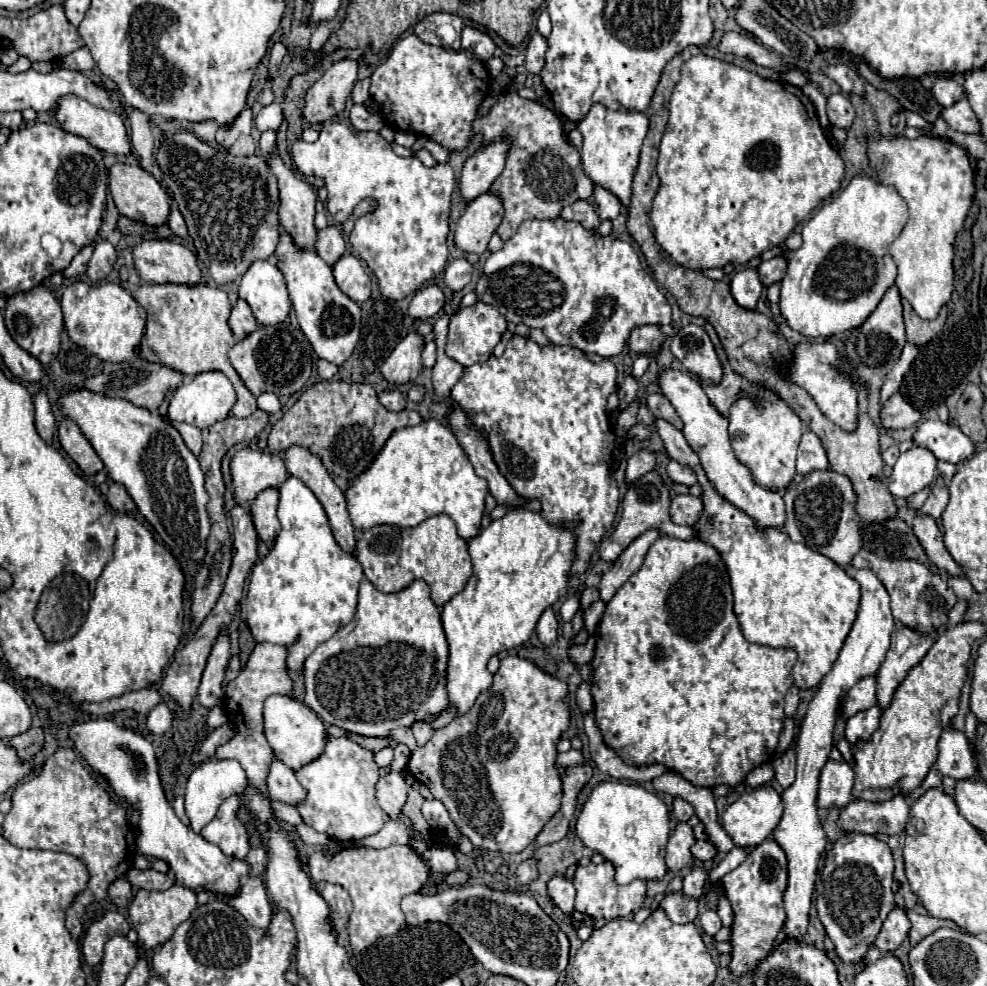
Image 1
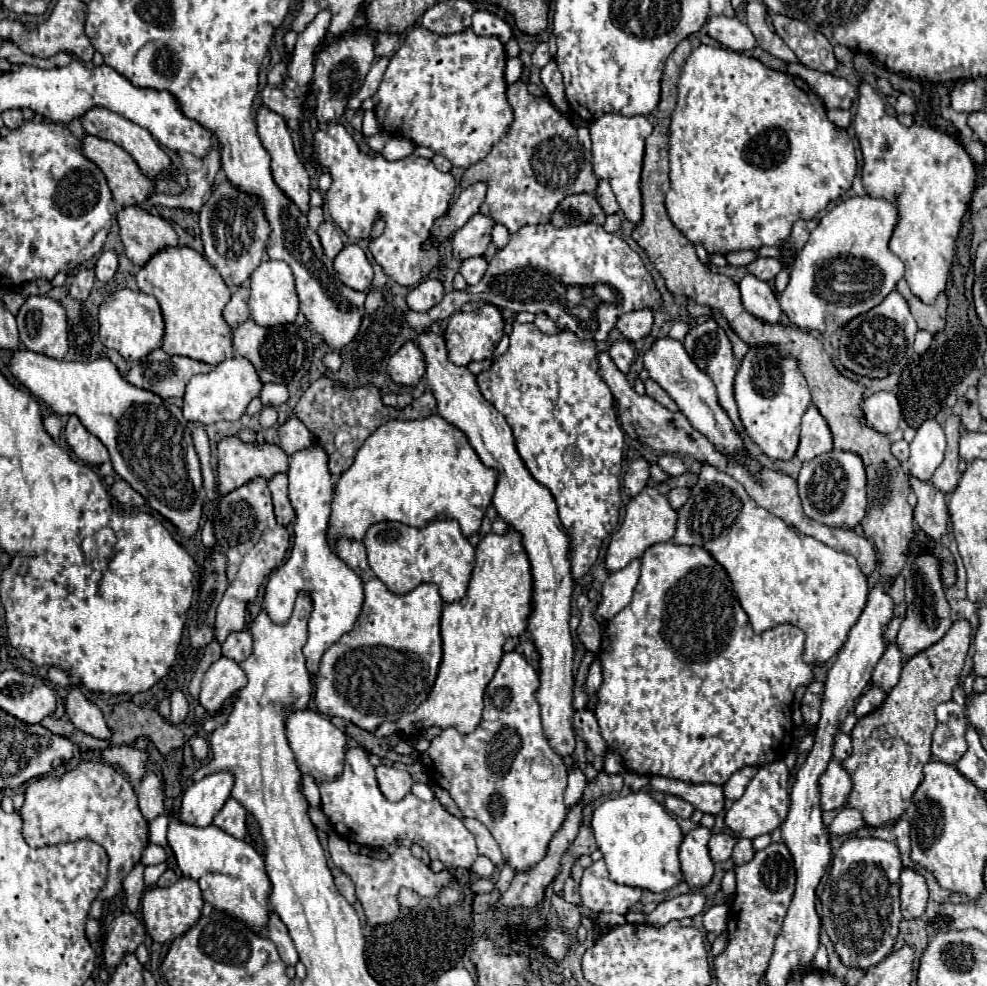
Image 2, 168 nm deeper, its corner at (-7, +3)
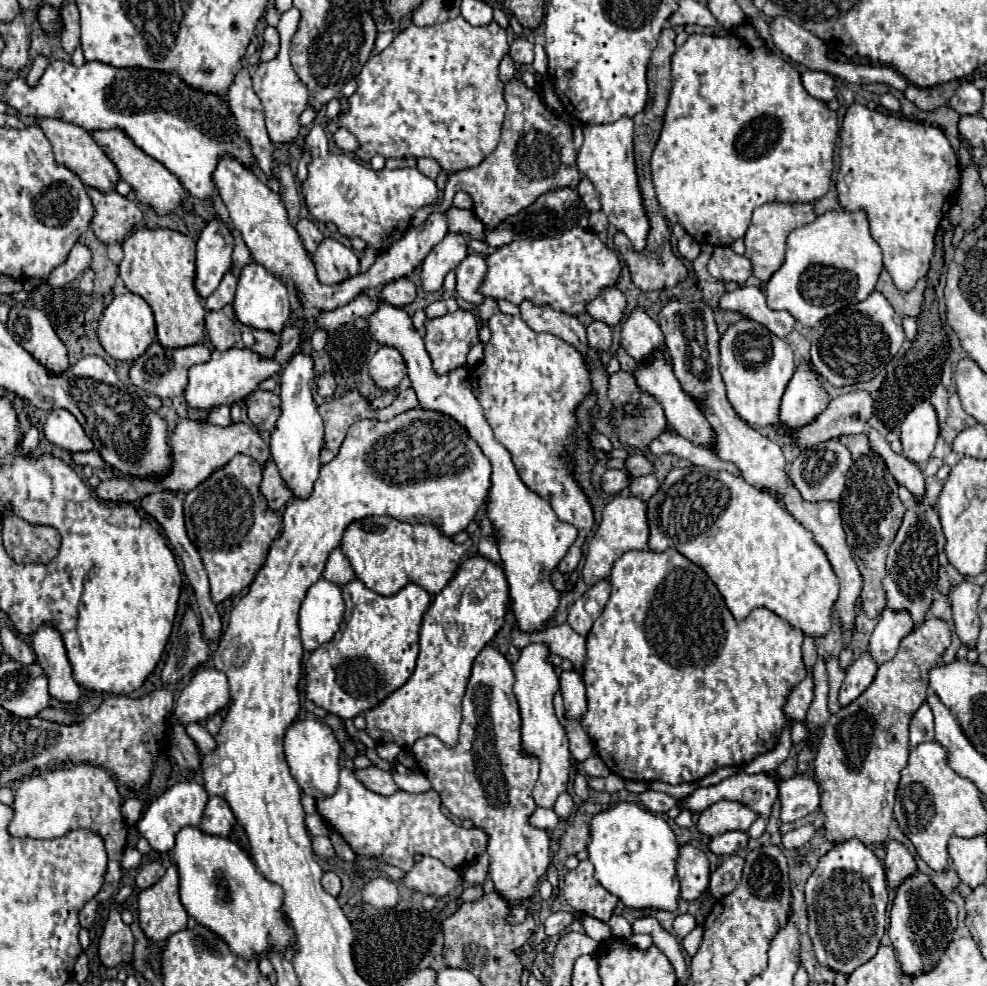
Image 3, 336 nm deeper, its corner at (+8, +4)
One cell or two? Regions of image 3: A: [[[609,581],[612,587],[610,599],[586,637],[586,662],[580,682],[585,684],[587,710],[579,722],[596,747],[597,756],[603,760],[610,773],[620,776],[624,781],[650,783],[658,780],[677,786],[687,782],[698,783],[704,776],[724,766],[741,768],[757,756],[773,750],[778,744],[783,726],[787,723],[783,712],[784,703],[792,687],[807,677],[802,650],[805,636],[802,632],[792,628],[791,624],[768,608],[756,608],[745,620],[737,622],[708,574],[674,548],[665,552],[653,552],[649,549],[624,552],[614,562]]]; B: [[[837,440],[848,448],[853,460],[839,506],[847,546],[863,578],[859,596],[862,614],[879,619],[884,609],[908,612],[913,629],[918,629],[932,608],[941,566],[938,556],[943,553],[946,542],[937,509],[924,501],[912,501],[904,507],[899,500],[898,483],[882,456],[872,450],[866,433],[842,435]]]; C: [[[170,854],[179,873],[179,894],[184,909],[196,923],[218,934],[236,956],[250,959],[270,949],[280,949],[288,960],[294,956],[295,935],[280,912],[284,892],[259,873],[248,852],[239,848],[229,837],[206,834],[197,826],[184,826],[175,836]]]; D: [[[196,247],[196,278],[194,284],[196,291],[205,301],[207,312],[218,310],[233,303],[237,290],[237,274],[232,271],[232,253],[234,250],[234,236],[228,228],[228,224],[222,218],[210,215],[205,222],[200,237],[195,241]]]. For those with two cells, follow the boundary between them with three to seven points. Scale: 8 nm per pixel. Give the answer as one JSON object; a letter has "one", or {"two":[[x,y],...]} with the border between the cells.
{"A":"one","B":{"two":[[906,508],[885,560],[886,572],[881,583],[886,608]]},"C":"one","D":{"two":[[231,270],[221,278],[219,284],[204,300]]}}

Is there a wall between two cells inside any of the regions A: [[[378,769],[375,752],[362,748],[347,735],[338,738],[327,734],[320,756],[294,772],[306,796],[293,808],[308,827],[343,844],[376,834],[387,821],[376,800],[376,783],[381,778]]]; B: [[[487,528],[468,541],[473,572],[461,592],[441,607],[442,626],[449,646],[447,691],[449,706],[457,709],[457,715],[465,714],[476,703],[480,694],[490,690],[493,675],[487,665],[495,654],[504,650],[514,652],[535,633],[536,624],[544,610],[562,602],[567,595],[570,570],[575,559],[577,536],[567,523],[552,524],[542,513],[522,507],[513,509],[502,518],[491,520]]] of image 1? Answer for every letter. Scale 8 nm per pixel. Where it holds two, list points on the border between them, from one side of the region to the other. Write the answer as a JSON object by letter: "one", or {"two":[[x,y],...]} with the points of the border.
{"A":"one","B":"one"}

